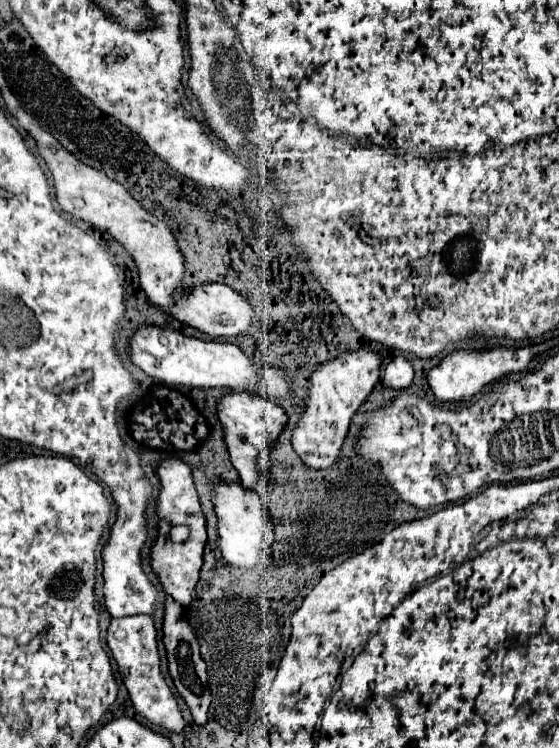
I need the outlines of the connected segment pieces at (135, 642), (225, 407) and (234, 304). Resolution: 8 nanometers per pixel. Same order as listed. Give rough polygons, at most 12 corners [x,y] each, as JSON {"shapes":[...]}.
{"shapes":[[[150,616],[112,618],[108,648],[138,714],[182,732]],[[266,396],[222,398],[232,465],[248,490],[259,450],[272,450],[288,416]],[[226,284],[174,294],[172,314],[214,340],[246,334],[254,306]]]}

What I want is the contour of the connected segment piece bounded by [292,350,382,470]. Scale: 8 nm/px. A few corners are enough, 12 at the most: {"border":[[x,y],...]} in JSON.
{"border":[[344,352],[312,374],[292,446],[308,468],[338,460],[382,356]]}

